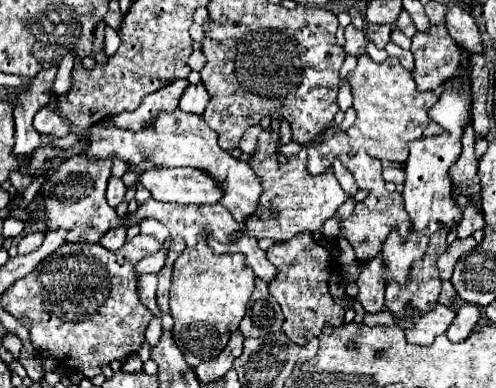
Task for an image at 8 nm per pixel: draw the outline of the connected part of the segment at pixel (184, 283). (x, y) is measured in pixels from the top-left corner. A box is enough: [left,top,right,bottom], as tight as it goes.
[170,235,254,367]

